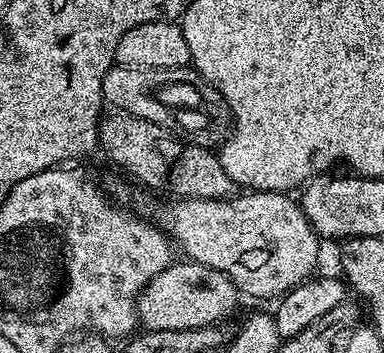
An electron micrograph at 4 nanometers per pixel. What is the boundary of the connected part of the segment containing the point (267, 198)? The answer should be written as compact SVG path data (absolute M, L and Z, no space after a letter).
M251 190L235 193L229 199L175 198L163 209L160 226L176 244L177 250L186 254L183 256L187 260L223 271L243 296L274 301L310 279L318 263L320 236L314 232L301 206L290 198L289 194L280 191Z

